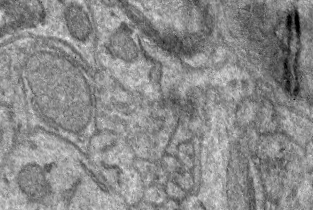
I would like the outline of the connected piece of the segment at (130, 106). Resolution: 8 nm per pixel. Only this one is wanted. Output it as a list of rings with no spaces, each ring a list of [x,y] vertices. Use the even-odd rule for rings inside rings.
[[[103,69],[93,70],[95,87],[95,124],[97,131],[110,131],[123,137],[134,151],[135,157],[159,163],[166,147],[179,123],[176,108],[169,101],[148,101],[138,94],[125,90],[112,76]]]

